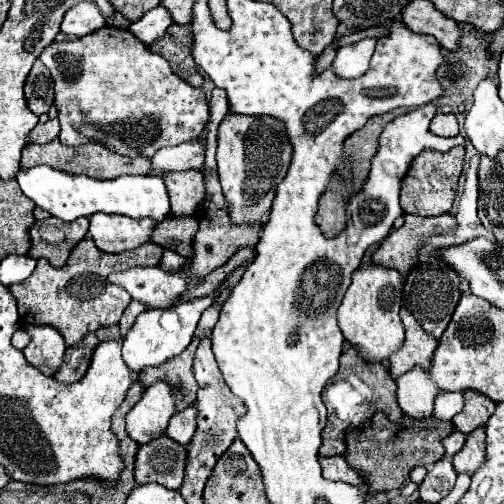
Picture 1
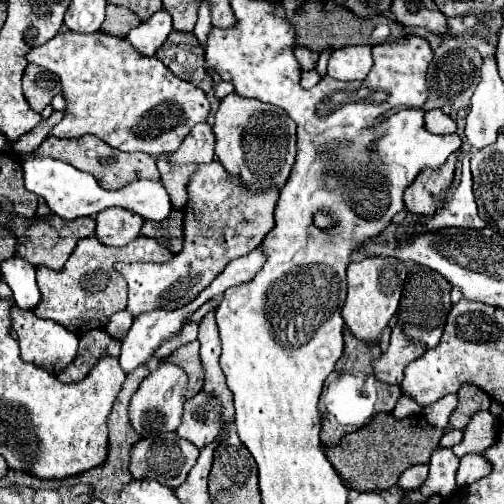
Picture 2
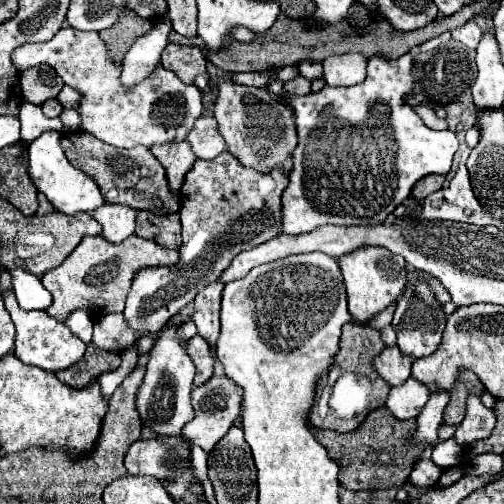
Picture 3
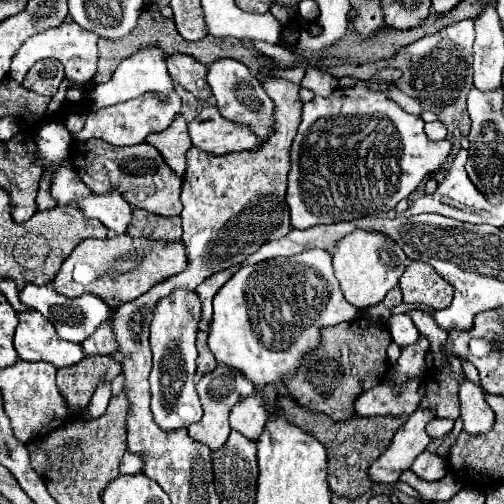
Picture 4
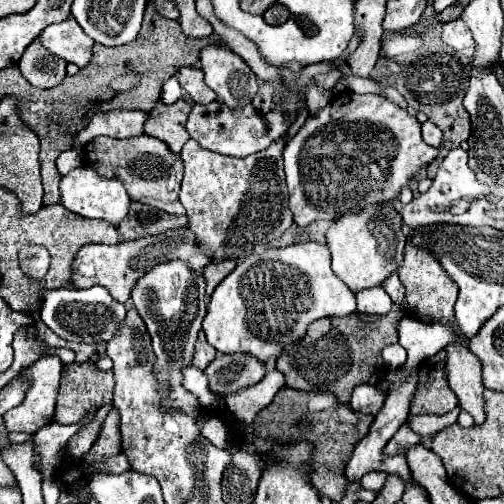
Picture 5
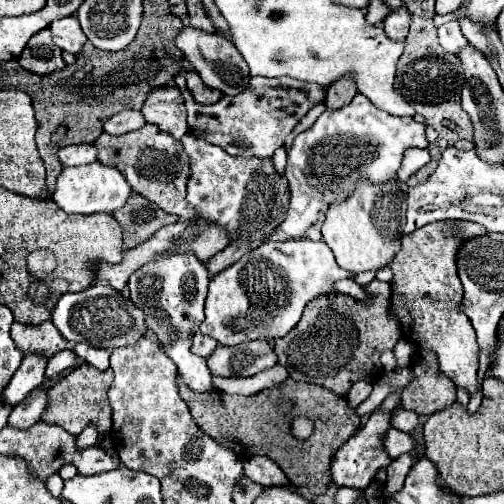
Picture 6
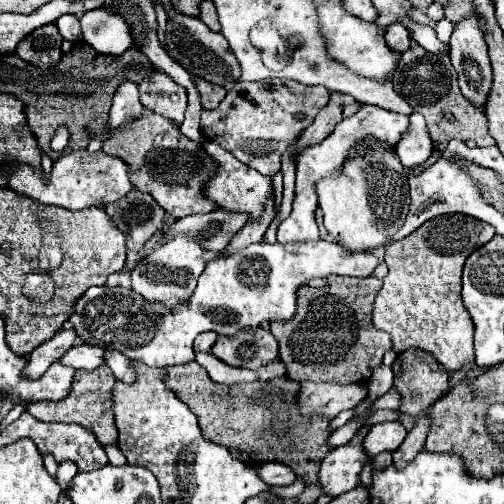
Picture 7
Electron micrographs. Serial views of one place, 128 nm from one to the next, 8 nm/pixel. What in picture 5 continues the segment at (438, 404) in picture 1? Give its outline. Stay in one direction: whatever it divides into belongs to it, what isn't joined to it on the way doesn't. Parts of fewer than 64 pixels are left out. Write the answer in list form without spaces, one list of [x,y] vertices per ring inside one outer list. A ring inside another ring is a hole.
[[[404,424],[392,438],[390,442],[384,446],[384,454],[388,456],[396,456],[396,452],[406,452],[408,448],[420,444],[420,436],[416,432],[412,432],[412,428],[408,424]],[[368,472],[368,474],[362,476],[360,484],[362,484],[362,488],[366,488],[366,490],[374,490],[374,492],[378,492],[378,490],[382,490],[386,478],[388,478],[386,472]]]

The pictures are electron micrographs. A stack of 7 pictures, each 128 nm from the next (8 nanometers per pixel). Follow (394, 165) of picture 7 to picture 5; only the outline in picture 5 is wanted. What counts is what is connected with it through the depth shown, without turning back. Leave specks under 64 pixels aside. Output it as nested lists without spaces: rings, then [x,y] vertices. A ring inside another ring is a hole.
[[[390,202],[370,206],[354,214],[344,214],[328,228],[326,242],[332,252],[332,270],[354,294],[382,286],[382,282],[402,266],[406,236],[402,234],[400,224],[400,214]]]

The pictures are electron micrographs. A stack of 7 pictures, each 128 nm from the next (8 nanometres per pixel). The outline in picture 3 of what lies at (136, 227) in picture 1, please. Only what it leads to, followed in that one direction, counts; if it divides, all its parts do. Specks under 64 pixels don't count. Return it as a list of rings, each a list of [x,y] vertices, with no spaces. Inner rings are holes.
[[[104,204],[96,212],[90,212],[102,224],[102,236],[118,244],[134,234],[136,228],[136,210],[122,204]]]

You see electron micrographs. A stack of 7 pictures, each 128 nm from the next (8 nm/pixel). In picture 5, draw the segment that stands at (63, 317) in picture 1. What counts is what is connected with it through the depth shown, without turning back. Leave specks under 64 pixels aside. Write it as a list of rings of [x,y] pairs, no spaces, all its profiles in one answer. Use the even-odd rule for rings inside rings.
[[[188,228],[168,230],[158,236],[146,236],[140,240],[126,240],[118,242],[114,246],[106,244],[86,244],[78,250],[72,262],[72,288],[92,288],[92,286],[104,286],[114,300],[120,300],[120,304],[126,304],[132,288],[136,286],[138,278],[142,278],[146,272],[150,272],[154,266],[170,260],[184,260],[188,268],[196,274],[202,274],[204,266],[208,264],[208,256],[200,252],[200,246],[196,244],[196,238]]]

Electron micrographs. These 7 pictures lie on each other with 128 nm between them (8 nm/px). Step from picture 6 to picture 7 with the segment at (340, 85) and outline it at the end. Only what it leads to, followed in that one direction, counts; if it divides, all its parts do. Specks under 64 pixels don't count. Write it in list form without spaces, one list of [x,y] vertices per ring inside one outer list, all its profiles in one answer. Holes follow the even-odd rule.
[[[330,92],[330,100],[328,104],[318,112],[316,120],[302,132],[302,138],[298,140],[298,148],[296,154],[306,148],[308,144],[314,144],[318,140],[322,140],[324,136],[328,136],[332,132],[332,128],[344,120],[344,116],[352,116],[352,112],[356,112],[358,102],[352,100],[352,96],[342,94],[342,92]]]

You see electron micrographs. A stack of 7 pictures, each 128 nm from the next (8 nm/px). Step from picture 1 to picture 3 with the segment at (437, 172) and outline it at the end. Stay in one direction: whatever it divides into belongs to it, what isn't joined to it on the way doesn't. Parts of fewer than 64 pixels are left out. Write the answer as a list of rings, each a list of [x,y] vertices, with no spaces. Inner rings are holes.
[[[430,174],[430,176],[424,176],[422,180],[418,180],[418,182],[414,184],[414,188],[412,188],[412,198],[424,200],[428,194],[440,190],[440,188],[444,186],[444,180],[446,180],[446,176],[442,176],[442,174]]]

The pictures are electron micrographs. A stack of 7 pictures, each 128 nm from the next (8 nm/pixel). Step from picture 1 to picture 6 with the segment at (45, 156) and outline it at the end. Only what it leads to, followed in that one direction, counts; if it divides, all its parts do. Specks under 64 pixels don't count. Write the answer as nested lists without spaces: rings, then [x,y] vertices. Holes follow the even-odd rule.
[[[146,124],[144,128],[128,132],[124,136],[102,134],[94,142],[94,146],[98,150],[98,160],[106,166],[114,166],[116,170],[120,170],[136,194],[144,196],[146,200],[152,200],[164,212],[176,214],[182,220],[194,218],[192,208],[188,208],[184,200],[188,180],[188,156],[182,144],[176,142],[172,136],[160,132],[152,124]]]

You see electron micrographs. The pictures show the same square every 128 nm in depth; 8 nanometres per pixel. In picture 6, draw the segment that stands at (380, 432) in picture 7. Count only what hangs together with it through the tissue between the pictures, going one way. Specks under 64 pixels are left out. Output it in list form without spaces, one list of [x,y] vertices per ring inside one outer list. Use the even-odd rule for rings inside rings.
[[[390,428],[388,430],[388,436],[384,438],[384,446],[386,446],[386,452],[392,456],[392,458],[398,458],[402,454],[410,454],[414,456],[418,450],[416,450],[416,442],[410,434],[404,434],[396,428]]]

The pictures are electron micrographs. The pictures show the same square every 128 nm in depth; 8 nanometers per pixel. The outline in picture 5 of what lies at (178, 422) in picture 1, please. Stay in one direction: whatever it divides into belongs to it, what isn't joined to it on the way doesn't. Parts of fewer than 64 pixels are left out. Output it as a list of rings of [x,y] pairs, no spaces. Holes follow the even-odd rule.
[[[218,354],[204,372],[208,376],[210,390],[216,396],[226,396],[260,382],[266,374],[266,366],[252,360],[252,356]],[[210,416],[202,426],[200,426],[200,434],[204,438],[208,438],[216,448],[226,448],[230,442],[228,436],[228,424],[220,418],[220,416]]]

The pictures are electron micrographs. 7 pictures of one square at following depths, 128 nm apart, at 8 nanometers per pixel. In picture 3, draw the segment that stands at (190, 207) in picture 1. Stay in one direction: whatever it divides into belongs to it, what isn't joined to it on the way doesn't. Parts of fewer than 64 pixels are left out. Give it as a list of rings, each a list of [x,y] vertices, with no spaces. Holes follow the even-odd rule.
[[[188,142],[162,144],[162,146],[150,148],[150,150],[166,170],[166,180],[168,180],[170,190],[178,196],[180,186],[184,182],[184,176],[188,174],[188,170],[196,162],[196,156],[192,156],[192,150],[188,148]]]

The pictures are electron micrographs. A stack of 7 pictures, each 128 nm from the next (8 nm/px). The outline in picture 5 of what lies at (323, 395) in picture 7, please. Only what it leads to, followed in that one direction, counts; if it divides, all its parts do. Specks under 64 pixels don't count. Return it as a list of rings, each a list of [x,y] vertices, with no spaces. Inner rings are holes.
[[[362,384],[362,386],[356,386],[356,388],[354,388],[350,406],[352,406],[356,412],[376,416],[376,414],[382,410],[384,400],[386,400],[386,394],[384,394],[382,390],[378,390],[376,386],[370,386],[370,384]]]

